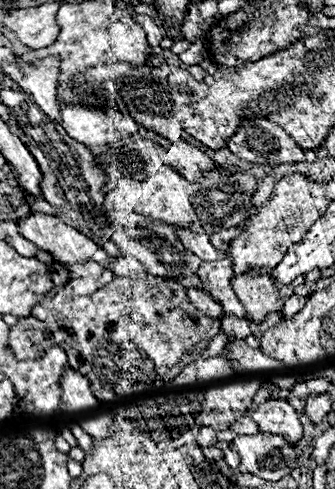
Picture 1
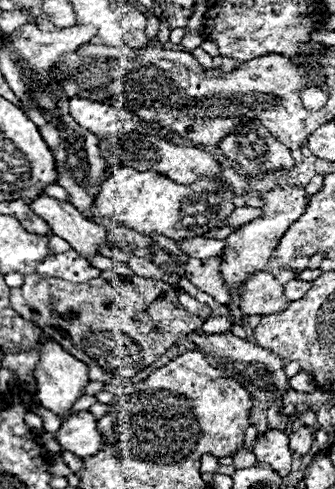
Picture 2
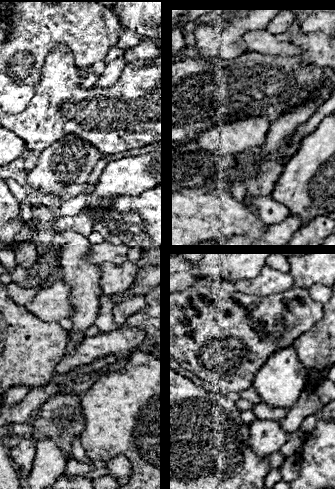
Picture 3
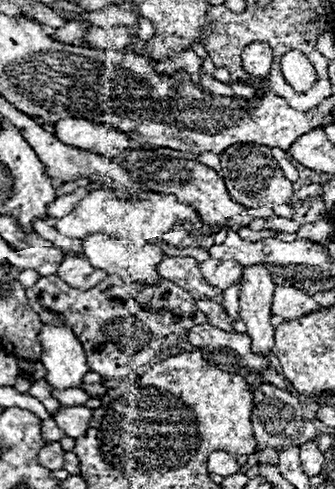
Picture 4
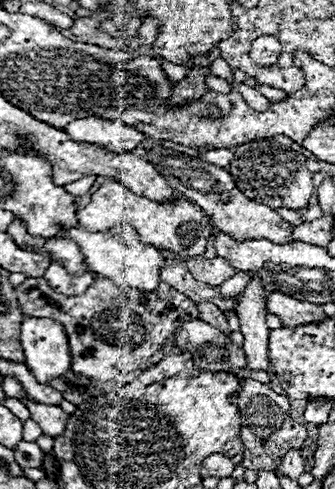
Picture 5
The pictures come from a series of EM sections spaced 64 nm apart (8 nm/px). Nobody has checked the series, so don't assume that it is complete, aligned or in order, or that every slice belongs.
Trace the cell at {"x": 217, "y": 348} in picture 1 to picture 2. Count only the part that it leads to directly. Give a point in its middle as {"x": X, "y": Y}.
{"x": 216, "y": 326}

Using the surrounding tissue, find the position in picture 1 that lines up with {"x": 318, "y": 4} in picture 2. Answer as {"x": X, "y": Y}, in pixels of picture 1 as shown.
{"x": 319, "y": 1}

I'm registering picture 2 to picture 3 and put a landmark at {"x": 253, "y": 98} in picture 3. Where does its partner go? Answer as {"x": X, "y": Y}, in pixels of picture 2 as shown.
{"x": 88, "y": 87}

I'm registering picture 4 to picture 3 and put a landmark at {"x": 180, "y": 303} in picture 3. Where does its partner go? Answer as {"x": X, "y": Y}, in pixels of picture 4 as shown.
{"x": 167, "y": 290}

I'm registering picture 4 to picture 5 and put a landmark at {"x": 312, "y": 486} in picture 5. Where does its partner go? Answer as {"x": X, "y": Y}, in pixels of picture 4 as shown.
{"x": 326, "y": 487}

